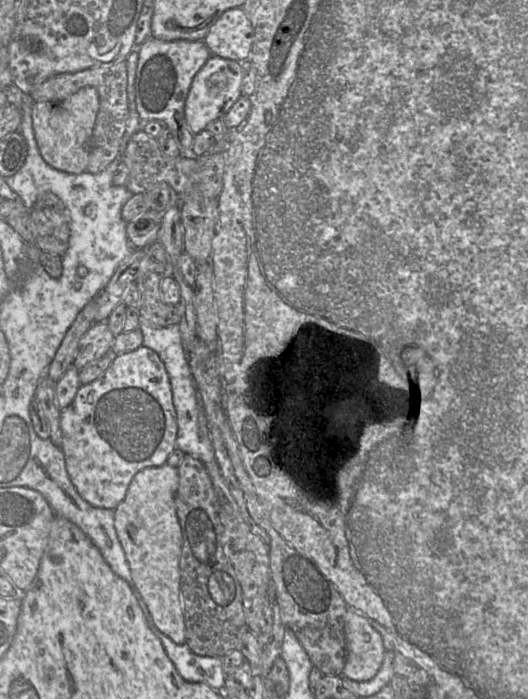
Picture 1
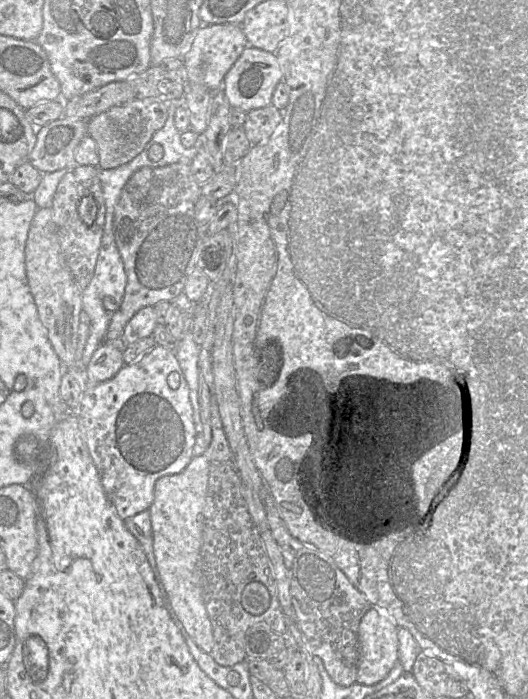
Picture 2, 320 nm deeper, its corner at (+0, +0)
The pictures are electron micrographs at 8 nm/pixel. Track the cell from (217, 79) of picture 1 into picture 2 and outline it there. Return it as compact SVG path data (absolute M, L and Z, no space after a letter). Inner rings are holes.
M247 46L224 77L222 91L230 106L245 112L269 106L283 73L273 52Z

